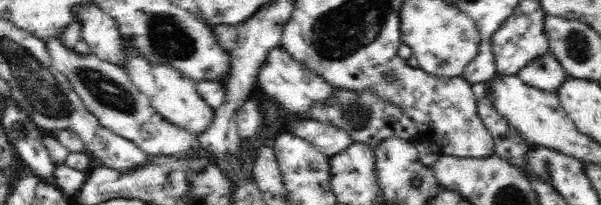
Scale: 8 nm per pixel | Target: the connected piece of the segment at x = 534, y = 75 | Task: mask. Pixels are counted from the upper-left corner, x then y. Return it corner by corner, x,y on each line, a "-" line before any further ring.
548,51
533,59
517,73
517,76
529,87
536,87
550,93
557,93
562,83
568,79
562,64

